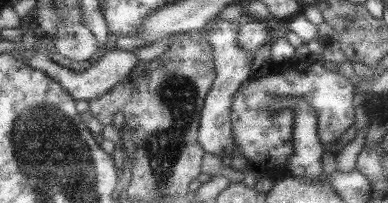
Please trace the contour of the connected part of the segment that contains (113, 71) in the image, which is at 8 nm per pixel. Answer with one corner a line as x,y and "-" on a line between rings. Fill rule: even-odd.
39,34
36,36
36,48
29,55
29,66
35,70
44,72
49,78
52,78
59,86
66,90
71,98
74,100
91,100
97,98
100,94
105,94
107,90
115,86
119,81
122,81
136,65
137,58
135,57
135,50
124,51
120,49
105,50
105,52
95,61
89,68
84,69
81,72
75,72
67,67
57,65
57,63
51,61
47,55
47,51
52,47
52,44
45,36

